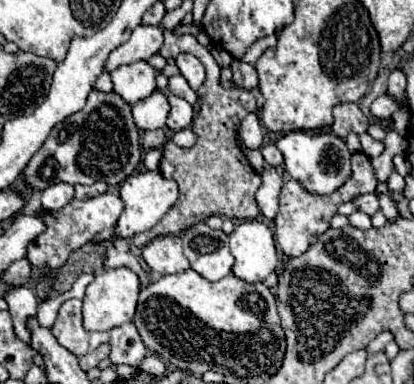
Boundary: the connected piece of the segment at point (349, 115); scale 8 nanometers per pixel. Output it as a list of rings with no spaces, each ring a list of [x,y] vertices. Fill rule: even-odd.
[[[342,103],[334,107],[334,123],[332,123],[332,131],[346,139],[346,135],[350,131],[362,135],[368,129],[368,119],[364,117],[364,113],[360,111],[360,107],[356,103]]]

